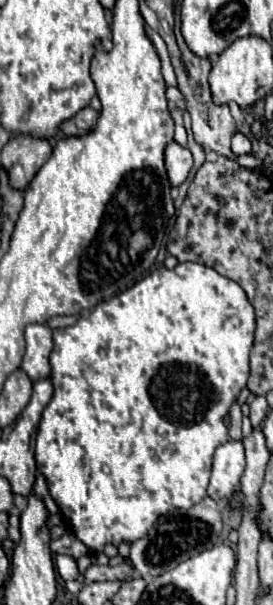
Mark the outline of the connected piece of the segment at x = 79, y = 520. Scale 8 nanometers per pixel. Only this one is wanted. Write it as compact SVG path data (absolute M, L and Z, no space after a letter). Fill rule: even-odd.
M178 263L172 271L160 267L142 281L138 281L134 287L126 289L124 293L112 297L110 301L98 303L98 307L88 315L88 319L78 319L78 323L72 327L54 329L54 349L50 353L50 365L52 365L50 381L54 385L54 397L44 409L38 425L34 459L38 473L44 475L46 479L50 497L56 501L58 509L64 511L64 517L68 513L66 519L74 535L90 551L102 551L106 543L112 543L116 547L122 541L134 543L148 533L148 529L156 523L160 515L168 513L170 509L190 509L194 503L206 497L206 487L212 469L212 455L216 447L228 441L228 427L224 425L224 417L238 399L240 391L246 387L246 379L250 375L248 355L254 343L254 329L256 329L254 307L246 297L244 289L232 279L222 277L214 269L200 263ZM158 415L168 417L168 421L162 423Z

